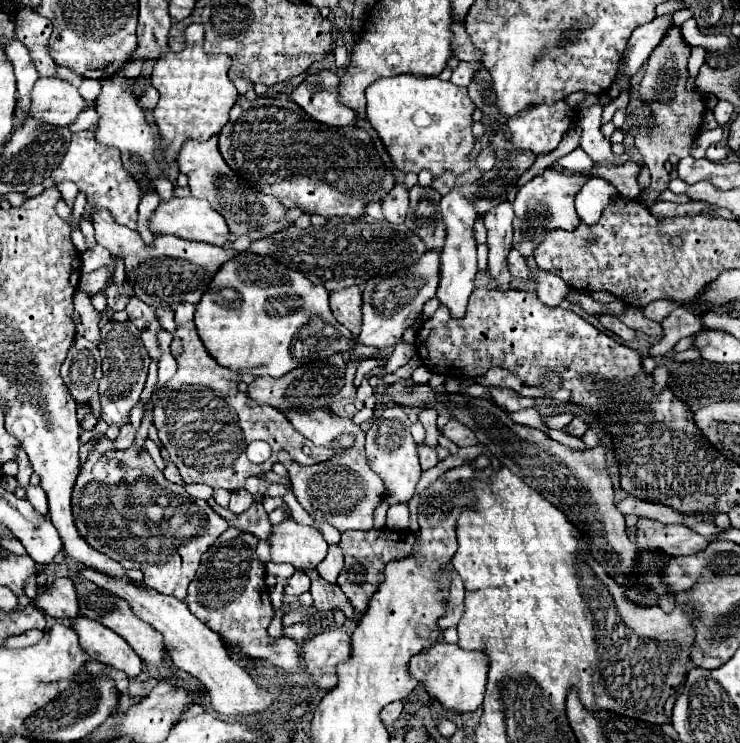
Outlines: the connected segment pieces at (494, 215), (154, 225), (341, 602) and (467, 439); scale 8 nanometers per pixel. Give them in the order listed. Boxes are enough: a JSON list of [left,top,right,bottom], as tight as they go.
[[484,202,514,290],[150,196,228,246],[310,580,357,622],[444,420,478,446]]

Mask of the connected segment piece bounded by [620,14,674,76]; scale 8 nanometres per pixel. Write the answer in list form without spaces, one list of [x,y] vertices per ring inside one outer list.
[[[656,16],[652,22],[642,24],[640,28],[636,28],[628,40],[628,48],[624,52],[622,58],[622,72],[632,76],[638,72],[638,68],[644,64],[644,60],[648,60],[650,52],[660,44],[660,40],[666,36],[666,32],[674,26],[672,16]]]

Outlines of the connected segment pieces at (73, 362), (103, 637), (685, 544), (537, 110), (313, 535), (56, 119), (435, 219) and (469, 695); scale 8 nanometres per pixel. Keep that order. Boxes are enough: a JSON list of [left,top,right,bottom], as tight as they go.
[[62,336,102,402],[72,616,142,678],[636,518,706,556],[508,104,576,154],[268,518,328,570],[30,78,86,126],[404,186,446,250],[410,644,488,714]]

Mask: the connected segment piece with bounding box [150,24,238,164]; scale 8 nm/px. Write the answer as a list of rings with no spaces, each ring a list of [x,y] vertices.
[[[200,24],[186,28],[186,48],[182,52],[166,52],[154,64],[150,84],[158,90],[160,100],[154,108],[154,122],[160,134],[160,148],[166,164],[176,162],[184,140],[208,140],[218,136],[228,122],[228,112],[236,104],[238,92],[228,78],[228,56],[208,56],[202,50],[204,30]]]

